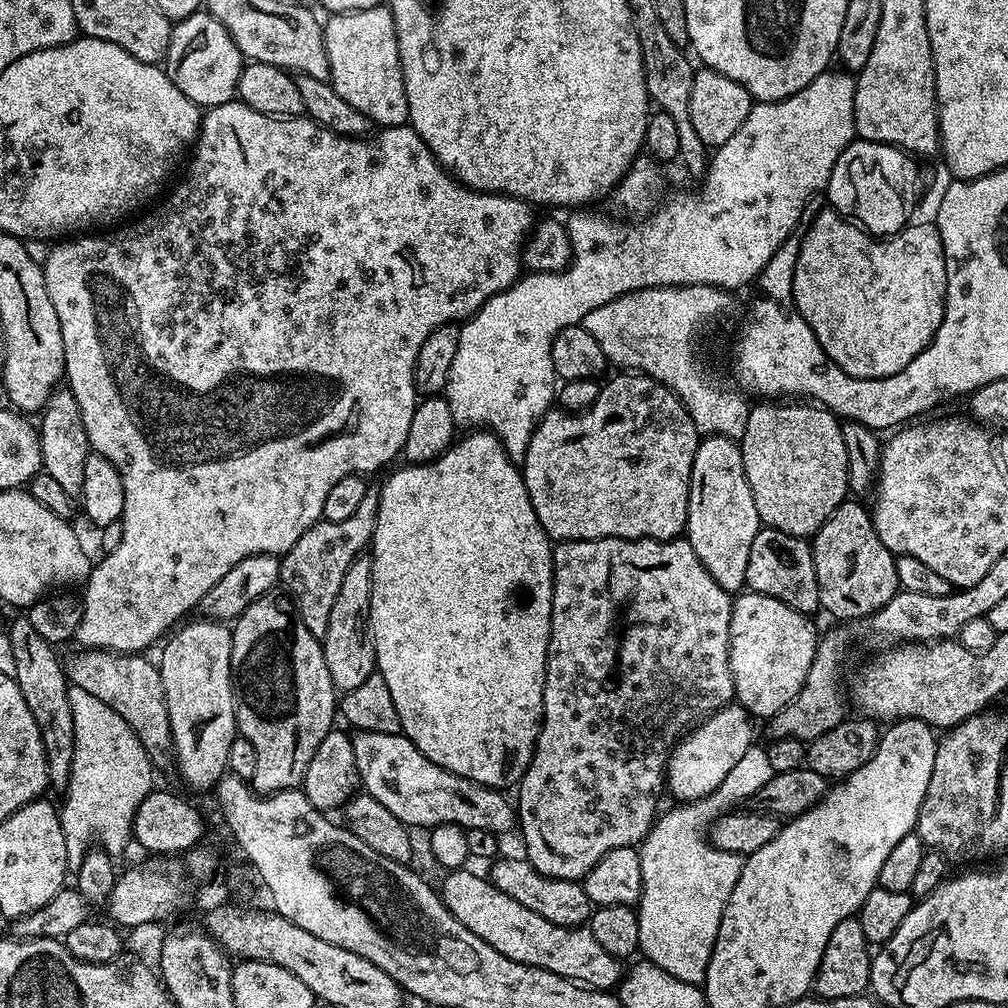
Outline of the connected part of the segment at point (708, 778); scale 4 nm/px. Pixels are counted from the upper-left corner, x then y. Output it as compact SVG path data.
M724 712L724 716L716 716L716 720L700 732L700 740L692 740L692 744L684 744L684 748L676 752L676 760L672 760L672 784L667 791L680 799L677 801L691 802L709 796L714 789L722 786L730 770L737 765L738 758L753 747L751 722L747 712Z

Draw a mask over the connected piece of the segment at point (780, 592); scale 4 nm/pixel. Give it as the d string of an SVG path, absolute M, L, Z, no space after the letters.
M761 527L750 545L750 562L746 562L744 583L751 591L778 598L778 602L786 602L786 606L799 612L813 614L821 611L812 546L803 536L791 536L782 530Z

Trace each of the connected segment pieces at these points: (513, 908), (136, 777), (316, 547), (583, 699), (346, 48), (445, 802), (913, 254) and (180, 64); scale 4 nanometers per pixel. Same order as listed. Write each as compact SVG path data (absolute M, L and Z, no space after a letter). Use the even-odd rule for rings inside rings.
M452 870L444 880L442 899L462 926L485 940L494 950L514 962L550 970L573 982L583 982L597 990L608 990L621 979L621 961L610 955L592 936L587 927L563 928L538 914L535 907L510 898L492 885L491 879L475 876L469 870Z
M75 686L68 688L68 700L73 714L73 730L76 735L76 749L72 763L72 781L68 784L66 796L68 802L62 806L64 837L66 838L66 854L69 865L73 869L80 867L80 852L84 852L84 844L92 840L92 824L108 836L108 828L116 828L116 832L124 832L124 828L133 828L136 812L140 803L153 791L152 774L154 767L148 758L147 750L136 737L136 732L124 721L121 713L112 708L105 700L99 700L94 694Z
M369 490L358 510L345 521L321 519L308 528L306 534L302 534L302 538L298 538L298 542L294 542L292 549L285 552L280 560L279 583L282 588L284 584L283 591L299 612L306 630L318 638L324 638L330 631L330 610L334 610L334 598L338 598L346 570L371 541L372 532L376 529L376 512L380 509L380 495L379 491Z
M611 536L605 540L566 540L557 543L552 549L552 637L548 643L548 673L546 674L546 682L544 683L544 718L540 725L540 733L536 739L536 750L532 755L532 764L524 771L524 777L520 779L518 791L520 791L520 804L518 802L518 828L524 831L524 844L528 847L526 859L533 869L536 868L544 878L553 880L575 880L583 881L588 872L591 871L600 859L610 850L615 848L630 848L639 845L644 837L648 835L649 828L652 827L657 812L656 806L662 792L662 767L660 766L659 748L663 747L663 741L669 740L670 734L673 733L677 725L682 724L684 720L691 716L692 712L703 707L705 704L713 703L715 696L720 701L731 701L734 696L732 687L732 671L728 665L728 631L730 630L730 618L732 617L732 601L733 597L729 593L722 590L722 586L718 586L718 582L714 582L714 578L710 578L708 571L702 566L702 562L698 558L698 554L694 554L694 550L688 544L687 539L677 538L675 540L616 540Z
M387 7L371 8L370 10L362 10L361 12L345 12L336 14L331 17L332 21L325 25L324 45L328 50L328 69L330 71L330 83L334 91L346 100L354 108L362 114L369 117L373 125L383 126L386 128L398 128L408 124L408 99L406 98L406 86L404 85L404 71L400 65L400 51L398 50L398 38L396 37L396 23L392 17L391 11Z
M355 731L352 736L352 745L356 756L356 765L359 768L361 783L367 792L367 795L374 799L382 806L396 815L401 815L402 810L410 804L414 808L422 809L422 814L415 816L416 823L426 826L426 828L439 827L442 824L455 824L465 830L490 829L497 834L505 834L511 827L516 824L516 810L508 802L505 793L499 789L490 789L484 785L475 785L471 780L462 779L445 768L430 762L428 758L412 742L408 736L403 733L398 735L378 734L376 731Z
M827 210L820 212L812 220L812 225L800 236L800 249L794 266L794 278L792 279L792 303L802 314L802 318L810 326L812 334L818 338L822 350L844 372L852 377L860 379L877 380L882 377L890 377L899 370L905 369L922 350L926 350L936 337L938 326L944 317L944 297L948 295L948 275L946 274L946 262L944 261L944 241L940 238L940 232L931 223L909 223L902 231L887 238L869 236L862 228L856 227L851 220L844 219L839 212Z
M211 14L190 16L173 27L172 45L168 47L167 59L176 60L174 79L178 90L182 90L182 94L186 94L186 98L190 98L196 105L205 109L215 108L218 104L229 103L237 95L242 71L242 53L224 24L215 20Z

